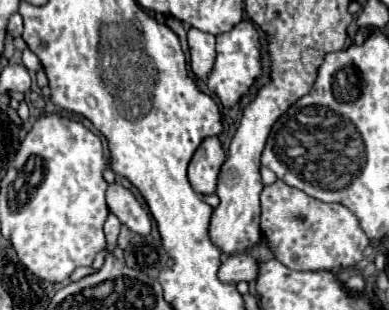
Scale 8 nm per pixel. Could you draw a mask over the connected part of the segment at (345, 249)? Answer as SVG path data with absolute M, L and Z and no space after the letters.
M281 179L261 189L261 233L275 259L295 271L355 267L363 261L363 251L369 245L359 219L345 205L323 203Z

